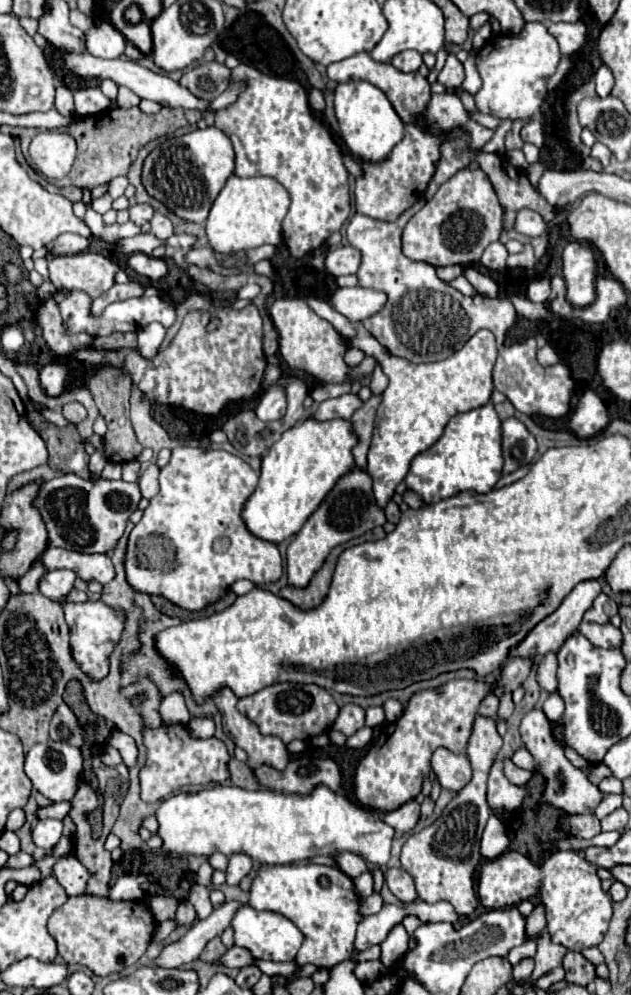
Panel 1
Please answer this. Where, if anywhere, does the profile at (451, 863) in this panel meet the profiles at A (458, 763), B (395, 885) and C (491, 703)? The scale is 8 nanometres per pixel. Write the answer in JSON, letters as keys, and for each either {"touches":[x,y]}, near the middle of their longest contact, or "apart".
{"A":{"touches":[471,772]},"B":{"touches":[413,879]},"C":{"touches":[485,716]}}

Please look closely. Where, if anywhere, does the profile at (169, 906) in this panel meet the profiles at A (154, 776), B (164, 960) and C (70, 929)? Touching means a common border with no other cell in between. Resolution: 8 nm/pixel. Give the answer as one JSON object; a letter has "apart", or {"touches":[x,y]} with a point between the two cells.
{"A":"apart","B":"apart","C":{"touches":[148,911]}}

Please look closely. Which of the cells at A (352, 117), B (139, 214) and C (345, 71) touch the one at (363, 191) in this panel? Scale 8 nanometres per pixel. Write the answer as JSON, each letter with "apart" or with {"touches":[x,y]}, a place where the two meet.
{"A":{"touches":[387,154]},"B":"apart","C":{"touches":[421,112]}}

